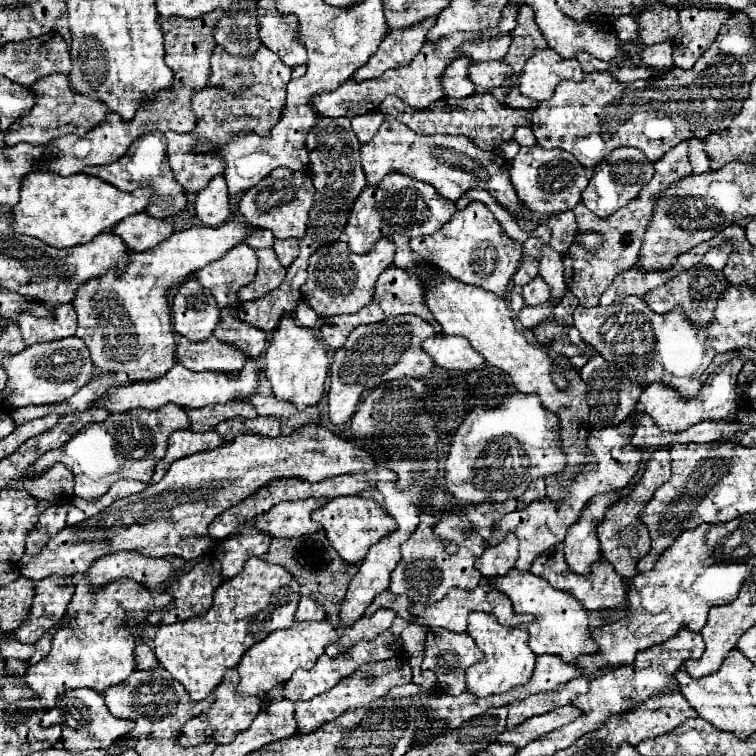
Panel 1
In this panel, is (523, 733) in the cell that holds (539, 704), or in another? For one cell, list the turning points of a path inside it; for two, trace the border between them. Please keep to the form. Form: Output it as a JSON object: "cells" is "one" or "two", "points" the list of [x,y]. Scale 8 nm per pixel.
{"cells":"two","points":[[506,729],[516,727],[518,724],[522,724],[522,722],[532,718],[532,716],[542,715],[551,709],[570,704]]}

